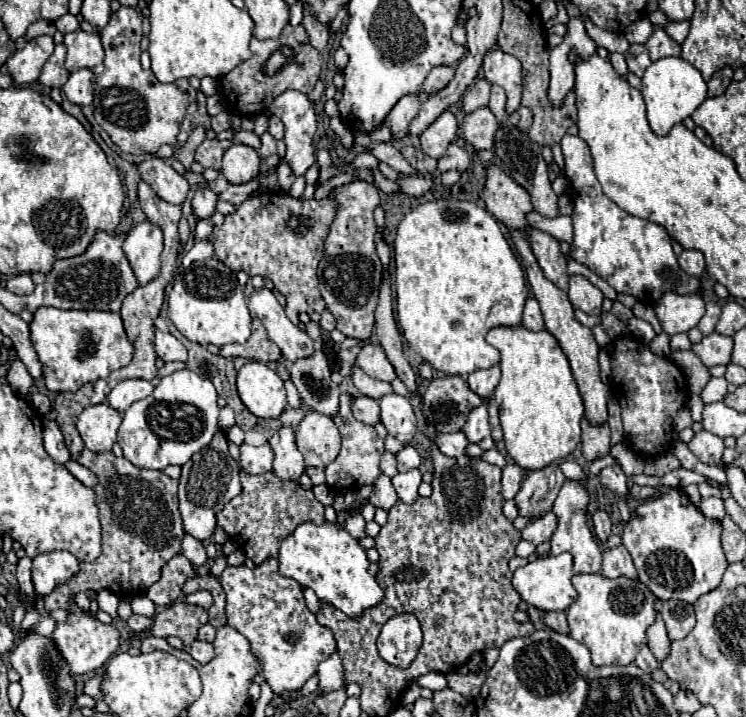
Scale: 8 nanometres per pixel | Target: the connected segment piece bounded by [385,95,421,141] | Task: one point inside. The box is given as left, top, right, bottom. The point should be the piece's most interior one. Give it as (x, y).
(404, 112)

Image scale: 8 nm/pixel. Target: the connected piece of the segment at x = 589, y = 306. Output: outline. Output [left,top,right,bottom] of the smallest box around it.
[569,275,603,315]

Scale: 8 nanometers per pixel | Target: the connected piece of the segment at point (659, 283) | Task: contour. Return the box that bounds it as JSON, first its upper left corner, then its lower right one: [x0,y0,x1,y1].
[561,135,701,305]

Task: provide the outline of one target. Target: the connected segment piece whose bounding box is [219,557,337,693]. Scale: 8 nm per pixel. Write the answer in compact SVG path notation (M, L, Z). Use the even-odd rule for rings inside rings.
M269 557L261 565L249 569L245 565L227 567L219 577L225 591L227 625L235 627L249 639L251 651L261 665L273 693L297 691L315 675L317 665L335 653L335 637L329 627L317 623L315 615L307 609L303 587L279 573L279 559Z

